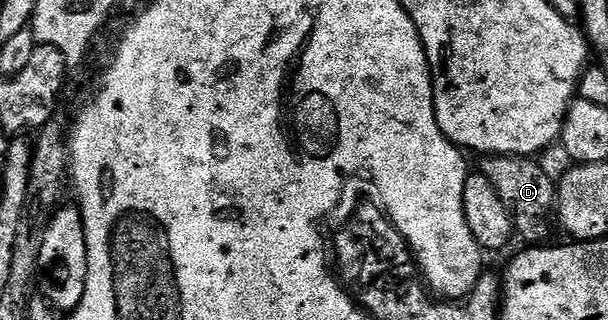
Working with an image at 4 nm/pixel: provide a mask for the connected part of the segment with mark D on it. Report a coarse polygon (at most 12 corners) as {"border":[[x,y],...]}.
{"border":[[487,155],[480,174],[529,245],[549,235],[557,183],[536,158]]}

